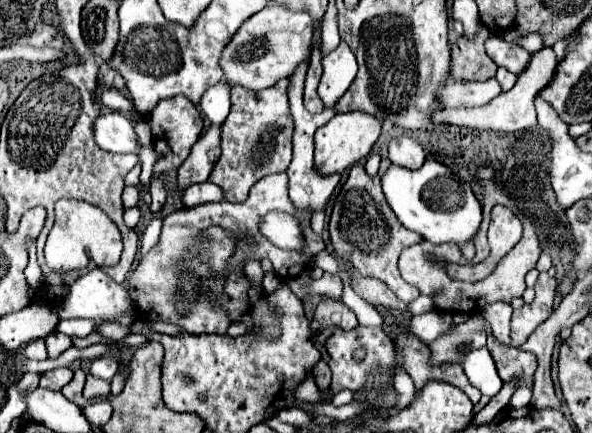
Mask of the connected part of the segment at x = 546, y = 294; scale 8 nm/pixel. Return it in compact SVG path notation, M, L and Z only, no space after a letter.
M539 273L539 279L535 283L533 303L513 311L511 341L515 343L515 347L521 347L527 341L527 337L537 329L537 325L541 325L551 315L555 287L557 287L557 281L553 277L549 277L547 273Z

